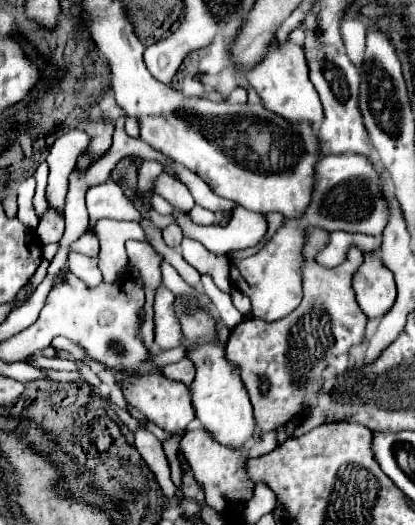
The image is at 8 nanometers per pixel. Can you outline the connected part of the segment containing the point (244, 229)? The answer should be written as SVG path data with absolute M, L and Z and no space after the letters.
M153 195L153 209L155 209L157 213L161 213L161 215L171 215L171 217L175 219L175 223L183 229L183 235L185 235L185 237L191 237L191 239L203 243L209 251L213 251L213 253L217 253L217 255L227 255L229 251L235 251L235 249L255 247L255 245L263 239L263 235L265 235L265 231L267 231L267 221L265 221L265 217L263 217L261 213L253 213L253 211L247 211L247 209L243 209L243 207L237 207L237 209L233 211L233 219L229 221L227 227L221 227L221 225L197 225L197 223L191 221L191 217L189 217L187 211L181 211L181 209L173 207L169 201L165 201L165 199L159 197L159 195Z

